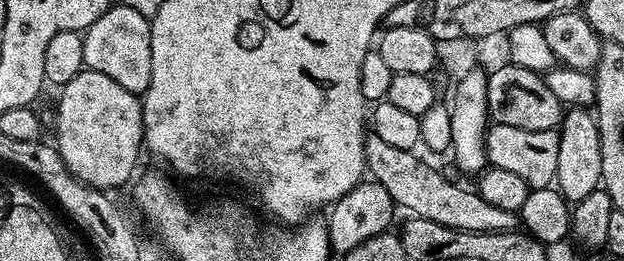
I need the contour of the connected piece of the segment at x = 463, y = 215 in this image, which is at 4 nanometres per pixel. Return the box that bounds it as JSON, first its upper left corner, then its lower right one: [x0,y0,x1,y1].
[365,133,519,232]

